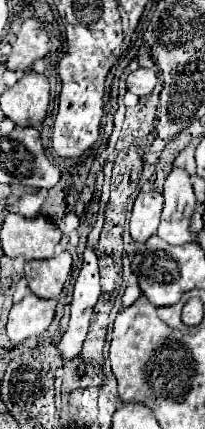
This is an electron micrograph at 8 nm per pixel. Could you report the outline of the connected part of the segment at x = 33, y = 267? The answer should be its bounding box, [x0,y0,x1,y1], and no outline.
[26,251,72,299]

